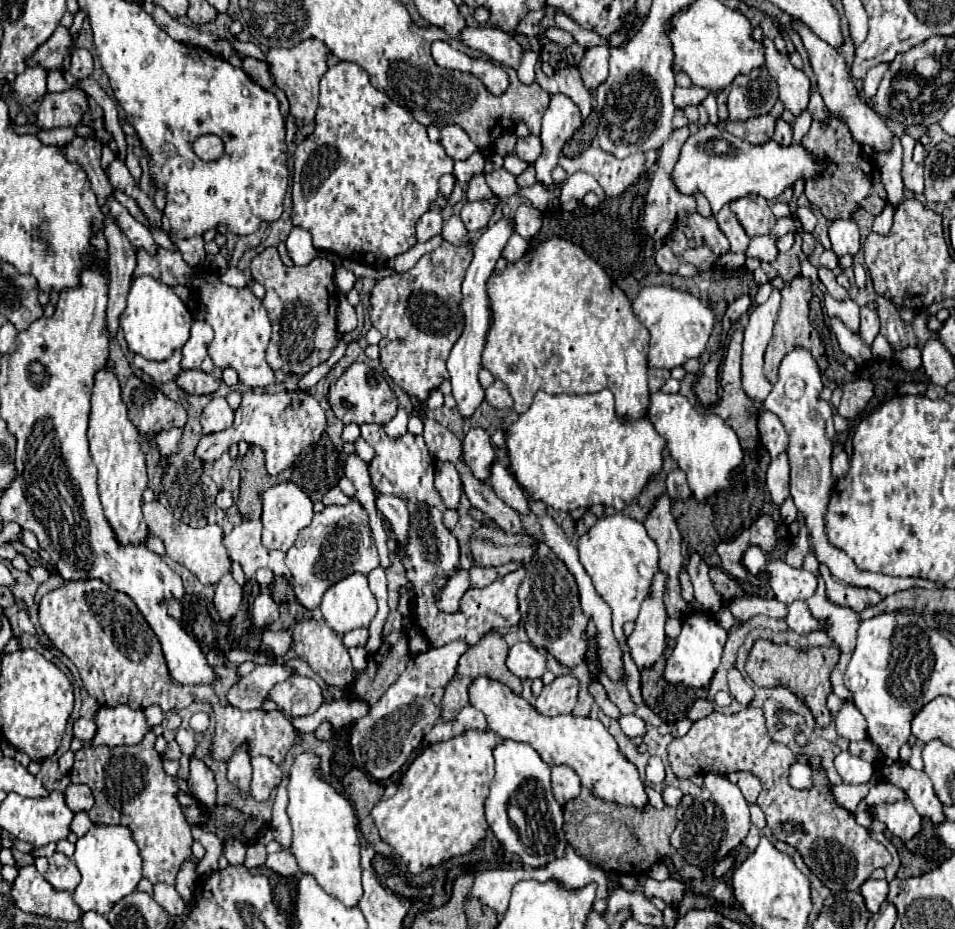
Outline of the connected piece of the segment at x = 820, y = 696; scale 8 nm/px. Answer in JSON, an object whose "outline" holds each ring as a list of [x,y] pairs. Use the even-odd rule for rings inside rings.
{"outline":[[[757,639],[749,651],[745,669],[747,675],[759,685],[759,687],[773,687],[773,685],[787,685],[799,699],[807,701],[809,709],[815,715],[817,725],[827,727],[831,721],[831,713],[825,707],[827,695],[831,693],[831,681],[829,675],[833,671],[833,667],[839,661],[839,647],[837,645],[829,645],[829,647],[811,647],[809,651],[799,651],[787,643],[777,645],[773,641],[767,639]]]}

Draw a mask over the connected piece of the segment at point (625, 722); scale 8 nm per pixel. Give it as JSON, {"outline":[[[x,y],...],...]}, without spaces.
{"outline":[[[625,715],[619,719],[619,723],[627,737],[643,737],[647,733],[647,723],[635,715]]]}

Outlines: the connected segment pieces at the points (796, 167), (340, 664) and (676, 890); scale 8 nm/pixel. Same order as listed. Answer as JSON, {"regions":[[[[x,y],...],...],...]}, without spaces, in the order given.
{"regions":[[[[705,125],[699,129],[699,133],[685,141],[679,161],[673,169],[673,181],[685,195],[701,191],[711,203],[713,215],[717,215],[719,209],[733,199],[757,193],[771,201],[777,199],[785,189],[793,187],[799,179],[813,181],[825,177],[829,163],[829,157],[817,157],[801,143],[791,143],[785,147],[771,139],[763,145],[751,145],[749,141],[727,133],[725,129]]],[[[307,619],[295,625],[293,629],[293,649],[297,651],[297,655],[309,663],[309,667],[321,675],[321,679],[327,685],[333,687],[349,687],[353,681],[353,667],[351,667],[351,659],[347,653],[347,647],[341,643],[341,639],[337,637],[337,633],[321,619]]],[[[647,879],[643,885],[645,895],[651,897],[659,897],[663,899],[667,905],[675,907],[681,903],[683,895],[685,895],[685,883],[677,881],[677,879],[667,879],[667,881],[655,881],[655,879]]]]}

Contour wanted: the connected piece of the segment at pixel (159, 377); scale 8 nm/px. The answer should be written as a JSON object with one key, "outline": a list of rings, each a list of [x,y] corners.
{"outline":[[[177,349],[169,359],[165,359],[165,361],[149,361],[149,359],[141,357],[141,355],[135,355],[135,365],[137,365],[143,373],[151,375],[155,383],[173,381],[173,379],[179,375],[179,371],[181,371],[179,361],[181,361],[181,351],[179,351],[179,349]]]}

